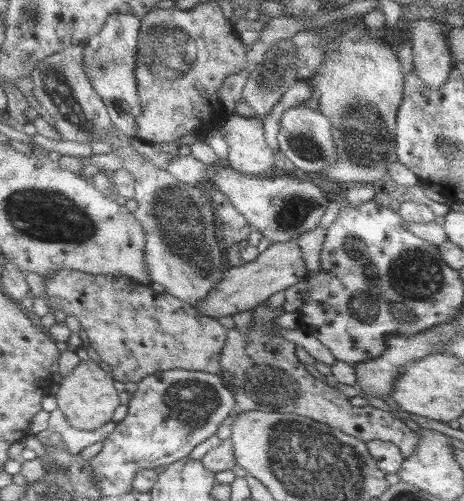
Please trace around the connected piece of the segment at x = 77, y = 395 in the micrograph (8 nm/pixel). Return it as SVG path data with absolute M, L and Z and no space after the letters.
M89 360L83 361L60 383L60 390L56 394L59 408L67 415L69 422L76 429L94 431L112 422L116 409L122 405L120 391L116 389L117 379L112 376L100 364Z

